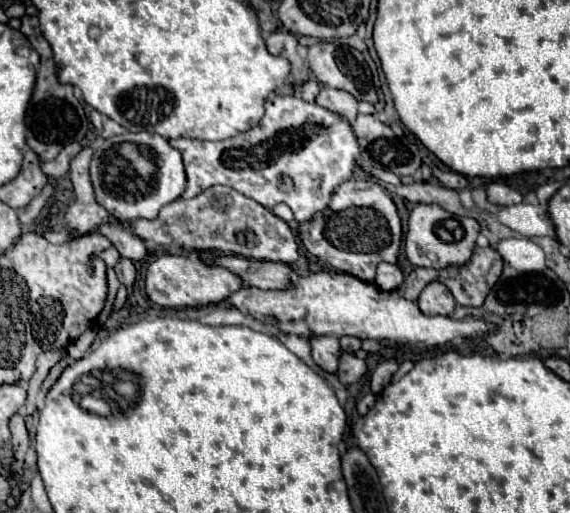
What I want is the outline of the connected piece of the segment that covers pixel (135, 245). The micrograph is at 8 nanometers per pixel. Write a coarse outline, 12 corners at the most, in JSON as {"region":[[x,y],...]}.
{"region":[[113,225],[99,227],[121,257],[141,261],[147,253],[139,237]]}

